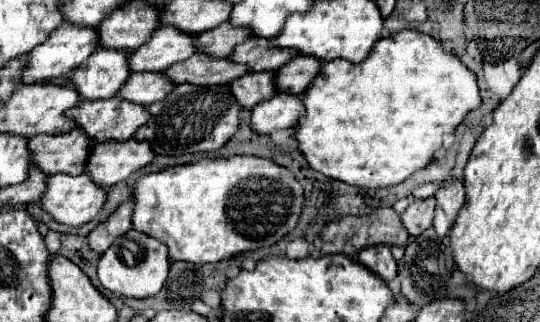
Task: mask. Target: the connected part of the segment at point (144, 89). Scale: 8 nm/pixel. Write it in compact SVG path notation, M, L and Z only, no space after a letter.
M143 72L143 74L131 74L131 78L127 78L127 84L123 84L123 90L117 96L135 102L139 106L149 106L151 102L163 100L173 88L175 84L171 84L169 78L165 78L165 74Z

